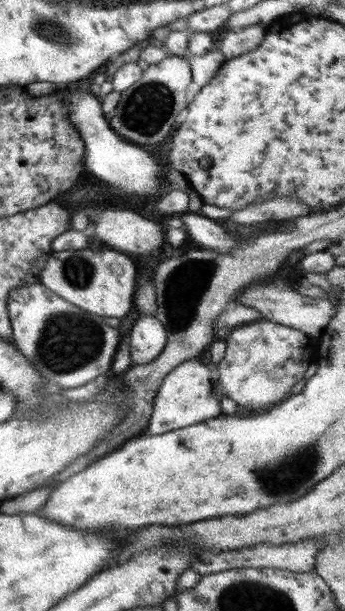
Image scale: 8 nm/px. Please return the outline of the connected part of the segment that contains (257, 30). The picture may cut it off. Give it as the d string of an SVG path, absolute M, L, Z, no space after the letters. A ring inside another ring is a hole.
M249 25L239 30L228 31L221 40L221 54L225 56L225 60L237 58L245 52L255 50L263 42L267 34L267 25Z

